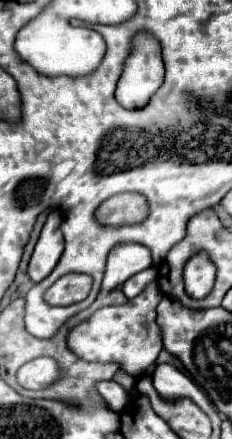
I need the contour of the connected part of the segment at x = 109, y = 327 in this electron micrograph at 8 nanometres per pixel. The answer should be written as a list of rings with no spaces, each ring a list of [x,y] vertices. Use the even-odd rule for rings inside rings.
[[[153,281],[140,296],[128,300],[128,304],[96,310],[88,320],[80,322],[68,332],[68,348],[76,352],[76,356],[80,356],[82,360],[118,362],[124,372],[140,378],[148,370],[148,366],[156,362],[162,350],[162,334],[156,324],[156,306],[162,297],[163,293],[158,290],[157,282]]]

